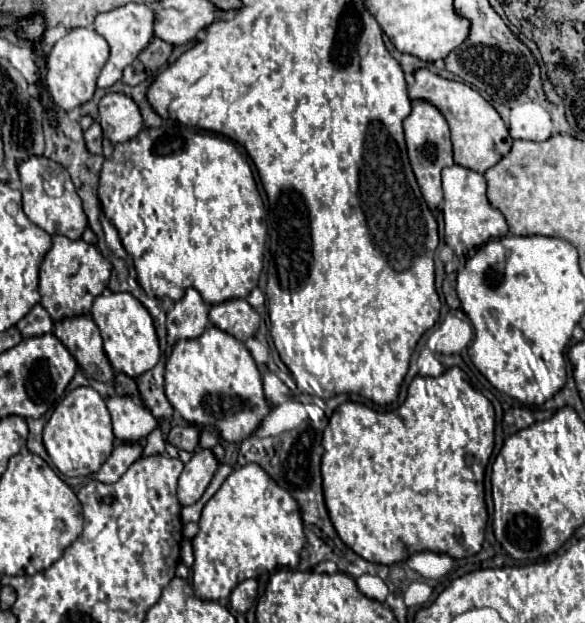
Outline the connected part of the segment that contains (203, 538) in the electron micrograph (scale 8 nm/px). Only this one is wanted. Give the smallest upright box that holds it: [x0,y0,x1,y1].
[193,465,307,599]

